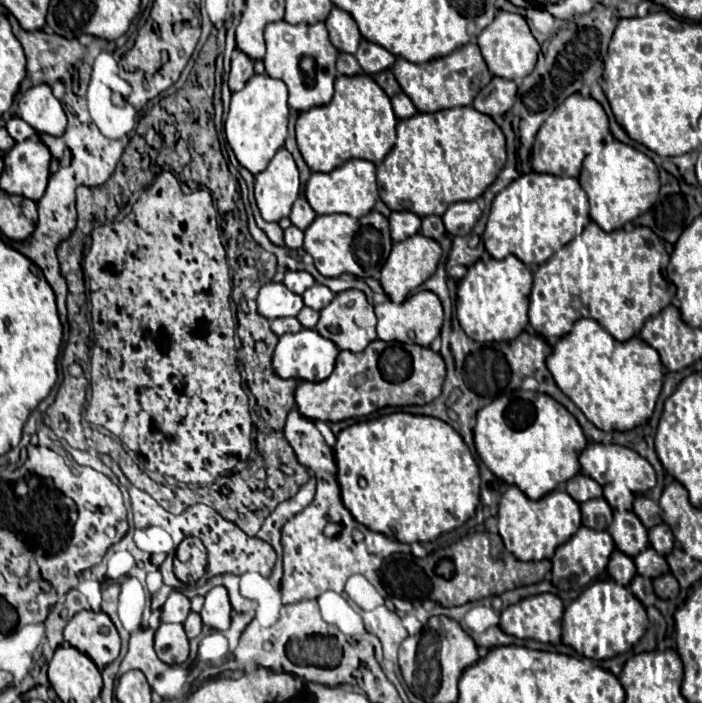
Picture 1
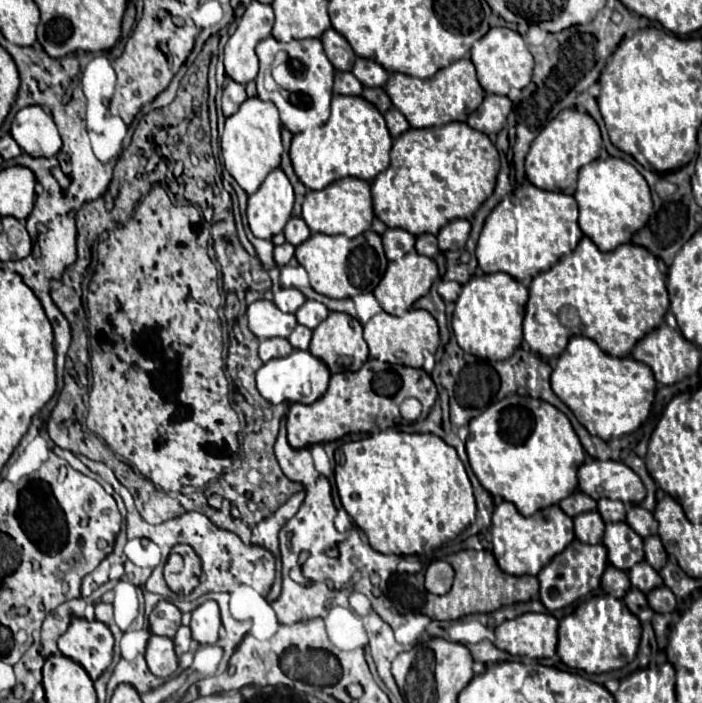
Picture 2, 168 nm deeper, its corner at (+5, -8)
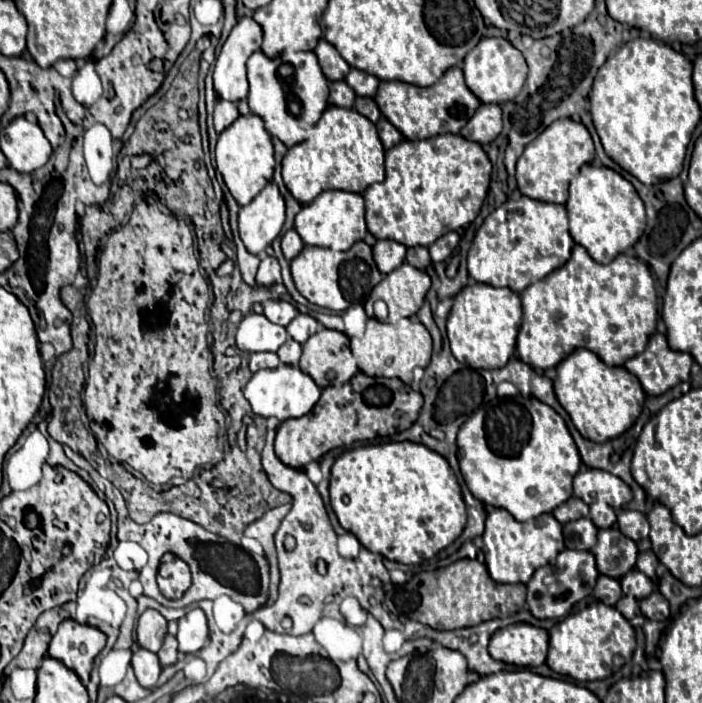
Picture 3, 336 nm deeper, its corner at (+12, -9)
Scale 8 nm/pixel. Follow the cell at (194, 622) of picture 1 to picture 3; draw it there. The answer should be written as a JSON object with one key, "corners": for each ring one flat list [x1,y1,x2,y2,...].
{"corners":[[166,636,162,648,158,650,158,660,162,666,170,666,176,664,176,656,178,656,178,648,176,648,176,638,174,636]]}

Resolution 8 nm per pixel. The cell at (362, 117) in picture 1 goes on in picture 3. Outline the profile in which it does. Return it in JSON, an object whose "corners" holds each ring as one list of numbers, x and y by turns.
{"corners":[[328,106,320,118,320,142,312,146,302,142,288,148,282,160,282,178,290,194,302,204,310,204,326,190,344,190,362,194,370,184,384,180,384,146,378,138,376,126,356,110,340,110]]}

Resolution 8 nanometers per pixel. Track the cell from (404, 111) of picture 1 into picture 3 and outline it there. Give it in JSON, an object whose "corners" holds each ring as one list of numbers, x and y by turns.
{"corners":[[380,118,378,124,376,124,376,128,378,128,380,140,382,140,382,144,384,144,386,150,392,148,392,146,396,146,398,142,402,142,402,134,386,118]]}

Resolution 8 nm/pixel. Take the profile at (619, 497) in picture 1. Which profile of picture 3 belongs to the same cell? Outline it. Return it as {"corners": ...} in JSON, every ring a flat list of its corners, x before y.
{"corners":[[592,504,590,506,590,520,596,528,612,528,616,524,616,514,608,504]]}

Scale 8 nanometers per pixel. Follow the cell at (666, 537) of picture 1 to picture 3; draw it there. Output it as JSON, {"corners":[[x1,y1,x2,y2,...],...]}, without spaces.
{"corners":[[646,550,646,552,640,552,638,554,638,562,636,562,636,568,644,574,648,574,648,578,654,578,656,576,656,566,658,566,658,558,652,550]]}

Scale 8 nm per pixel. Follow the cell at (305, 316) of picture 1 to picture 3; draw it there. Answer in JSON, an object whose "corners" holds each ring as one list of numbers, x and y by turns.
{"corners":[[288,338,284,342,284,346,280,346,280,350,278,350,278,358,280,358,280,362,284,362,288,366,298,366,300,352,302,352,302,346,298,342,292,342,292,338]]}

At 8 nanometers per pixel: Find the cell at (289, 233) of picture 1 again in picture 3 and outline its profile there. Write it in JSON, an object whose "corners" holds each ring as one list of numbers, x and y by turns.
{"corners":[[266,256,262,262,260,262,260,268,258,268,258,274,256,274,256,284,258,288,268,288,272,284,280,284,282,278,280,278,280,264,274,256]]}

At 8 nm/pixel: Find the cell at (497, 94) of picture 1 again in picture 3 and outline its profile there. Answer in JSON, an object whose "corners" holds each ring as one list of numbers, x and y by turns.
{"corners":[[482,104,468,120,460,136,478,144,490,144,502,132,502,110,498,104]]}

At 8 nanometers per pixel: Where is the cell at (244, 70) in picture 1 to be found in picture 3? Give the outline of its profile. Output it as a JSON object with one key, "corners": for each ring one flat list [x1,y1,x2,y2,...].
{"corners":[[224,100,216,102,216,108,214,108,214,128,216,128,216,134,226,130,236,118,238,118,238,108,236,108,234,102,224,102]]}

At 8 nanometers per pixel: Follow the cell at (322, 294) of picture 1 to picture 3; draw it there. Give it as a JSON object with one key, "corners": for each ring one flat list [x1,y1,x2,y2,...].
{"corners":[[298,314,288,326,286,326,286,332,290,334,292,340,296,340,298,344,304,344,314,332,318,330,318,322,308,316,308,314]]}

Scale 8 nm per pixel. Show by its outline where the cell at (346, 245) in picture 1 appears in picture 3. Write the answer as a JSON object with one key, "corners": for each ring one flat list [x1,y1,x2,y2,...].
{"corners":[[356,242,348,252,332,252,328,248,304,246,304,250,290,262,296,290,310,302,332,312,342,312,354,304,364,304,372,288,382,280,374,260,372,248,366,242]]}

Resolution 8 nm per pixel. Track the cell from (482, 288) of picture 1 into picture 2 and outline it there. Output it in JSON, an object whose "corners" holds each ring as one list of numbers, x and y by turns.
{"corners":[[507,273,475,275,471,277,455,301,451,327,459,347,482,361,501,361,513,355,521,345,521,321,525,317,525,303,529,298,528,288]]}

